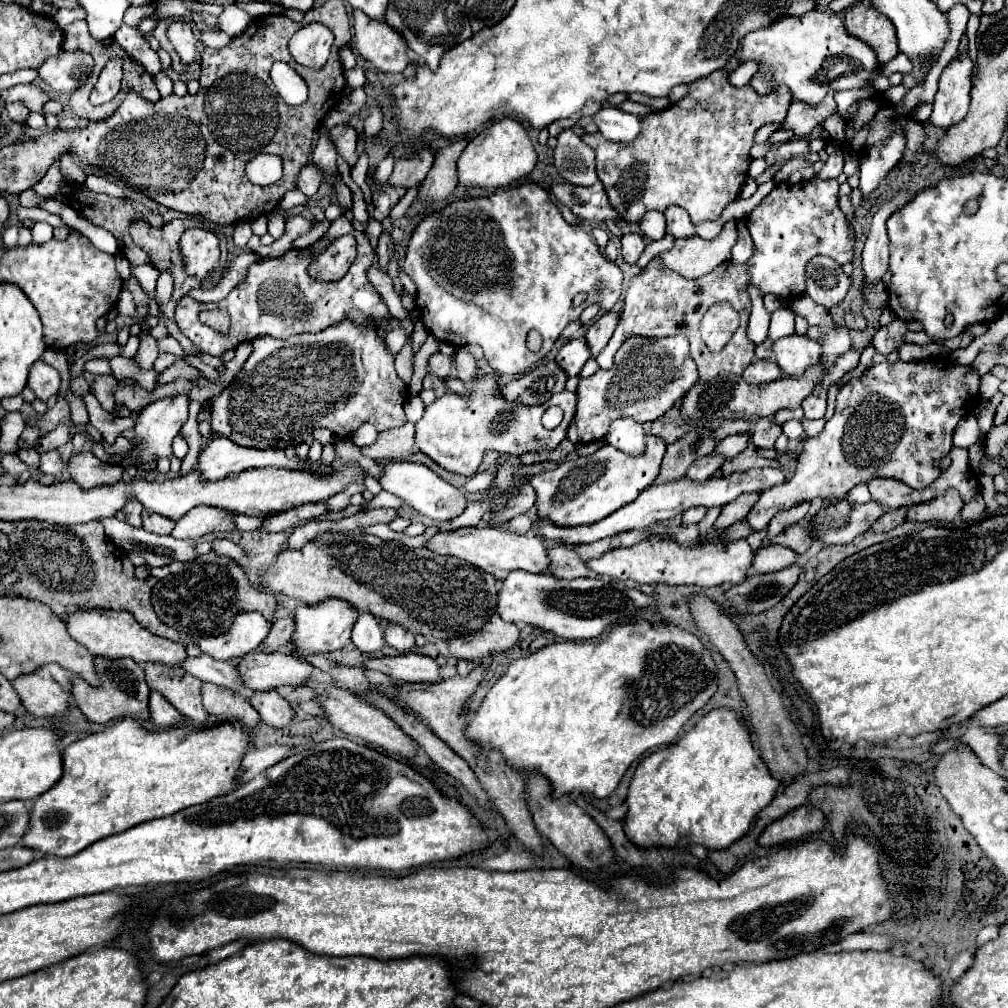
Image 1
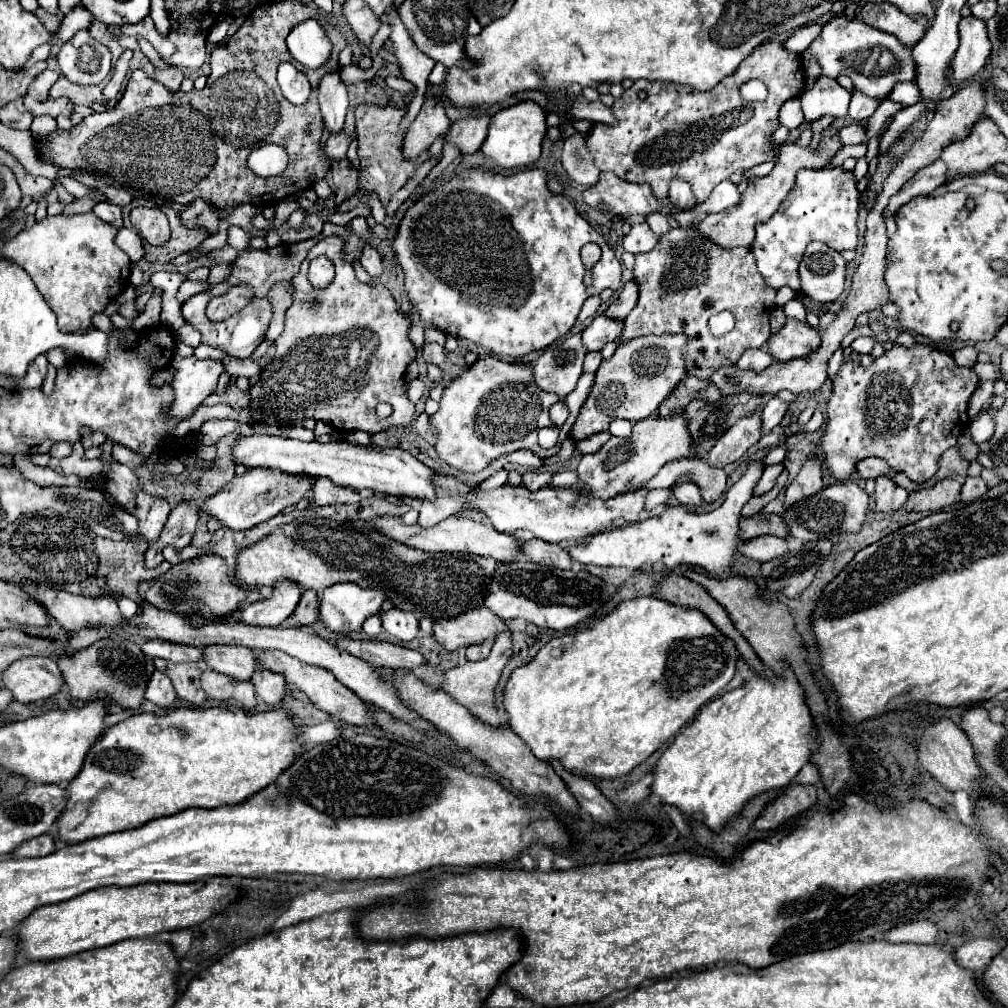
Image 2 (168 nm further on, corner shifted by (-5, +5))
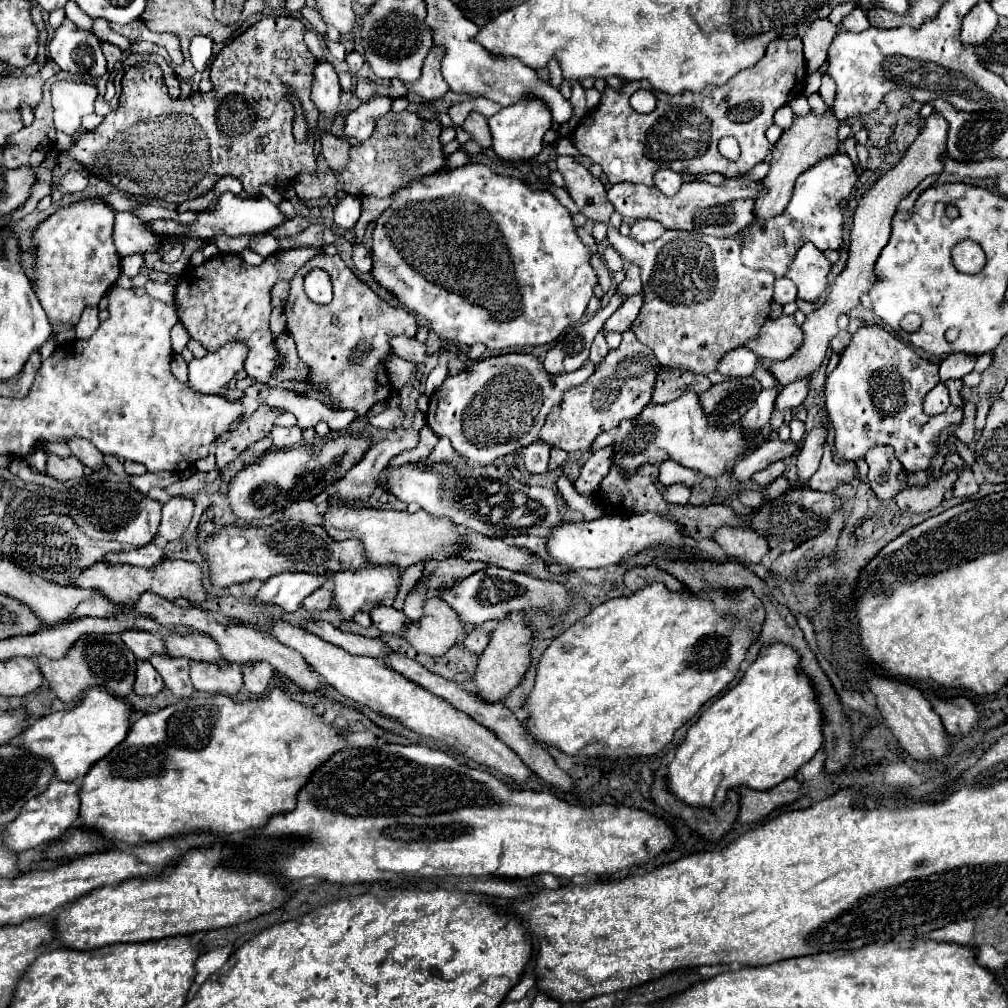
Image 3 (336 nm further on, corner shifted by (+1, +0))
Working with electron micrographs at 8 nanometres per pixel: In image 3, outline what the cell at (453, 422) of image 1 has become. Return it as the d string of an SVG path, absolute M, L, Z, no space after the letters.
M503 354L503 356L485 358L473 364L469 370L449 376L443 382L443 386L431 394L429 410L427 410L427 426L439 438L449 438L457 454L461 454L469 462L487 466L497 458L505 458L507 454L513 454L529 444L535 444L539 440L539 430L543 428L547 414L563 400L563 394L569 388L583 384L593 372L595 372L595 364L587 362L583 364L583 368L571 374L561 374L555 380L551 380L543 370L543 364L539 362L539 358L531 354Z

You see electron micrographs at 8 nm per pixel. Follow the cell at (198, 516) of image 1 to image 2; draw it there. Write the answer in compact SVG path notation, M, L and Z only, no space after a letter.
M265 467L247 469L243 475L231 481L229 489L223 489L211 499L207 499L203 509L231 529L237 529L237 531L251 529L253 525L279 515L285 507L291 507L299 499L307 497L311 493L311 487L313 487L313 481L309 475L289 475L289 473L283 473L277 469L265 469Z

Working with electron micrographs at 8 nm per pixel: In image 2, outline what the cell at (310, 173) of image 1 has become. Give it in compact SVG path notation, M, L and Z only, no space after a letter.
M343 129L341 133L337 135L331 135L325 143L325 155L333 161L333 159L343 159L343 155L347 153L347 147L351 143L351 137L349 133Z

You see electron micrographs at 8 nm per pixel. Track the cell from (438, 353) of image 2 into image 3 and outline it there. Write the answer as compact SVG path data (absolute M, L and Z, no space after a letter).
M397 336L395 340L391 340L391 348L393 352L403 358L403 360L409 360L409 362L415 362L415 364L421 364L423 358L425 358L425 344L417 342L415 338L405 338L405 336Z

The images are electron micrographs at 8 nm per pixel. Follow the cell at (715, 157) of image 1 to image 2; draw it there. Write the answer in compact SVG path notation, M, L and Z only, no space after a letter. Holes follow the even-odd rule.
M769 41L757 47L757 51L753 51L753 55L749 55L749 59L745 59L745 63L741 63L741 67L737 67L737 71L729 75L729 79L723 79L713 91L705 91L705 93L693 91L691 87L681 87L677 83L665 83L665 81L653 81L653 83L647 79L635 81L613 103L611 111L615 115L615 121L611 125L595 123L591 127L591 131L587 133L587 147L595 159L595 165L601 171L611 171L617 177L631 183L649 183L659 199L667 197L669 181L679 177L693 187L697 201L703 203L711 195L715 185L719 185L721 181L729 179L739 185L747 169L775 159L775 147L771 143L771 135L779 127L777 113L785 101L799 97L803 91L805 91L805 71L801 65L801 55L787 51L783 43ZM749 79L759 79L769 89L769 95L763 103L759 101L747 103L741 97L739 87ZM641 89L647 91L649 95L645 101L637 97Z

